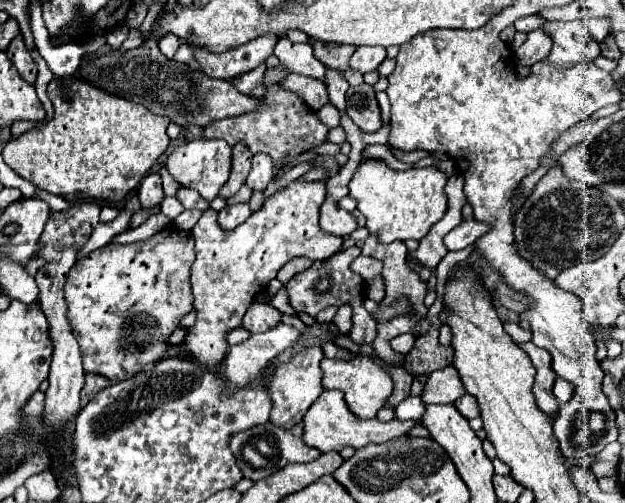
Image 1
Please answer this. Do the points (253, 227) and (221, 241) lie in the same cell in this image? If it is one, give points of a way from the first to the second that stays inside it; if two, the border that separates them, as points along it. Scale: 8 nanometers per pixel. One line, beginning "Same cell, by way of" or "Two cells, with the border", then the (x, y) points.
Same cell, by way of (236, 238)

